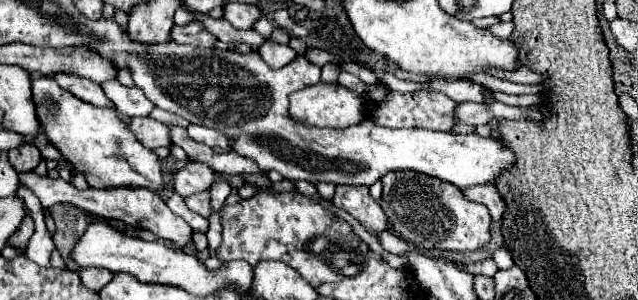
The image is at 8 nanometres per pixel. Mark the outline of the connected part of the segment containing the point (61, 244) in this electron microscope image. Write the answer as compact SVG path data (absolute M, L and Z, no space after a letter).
M54 204L50 208L50 214L56 222L56 234L54 234L54 244L64 260L64 266L72 272L78 272L78 264L70 262L70 254L72 254L72 246L80 240L80 236L84 234L86 226L92 222L88 216L88 212L78 210L72 204Z

